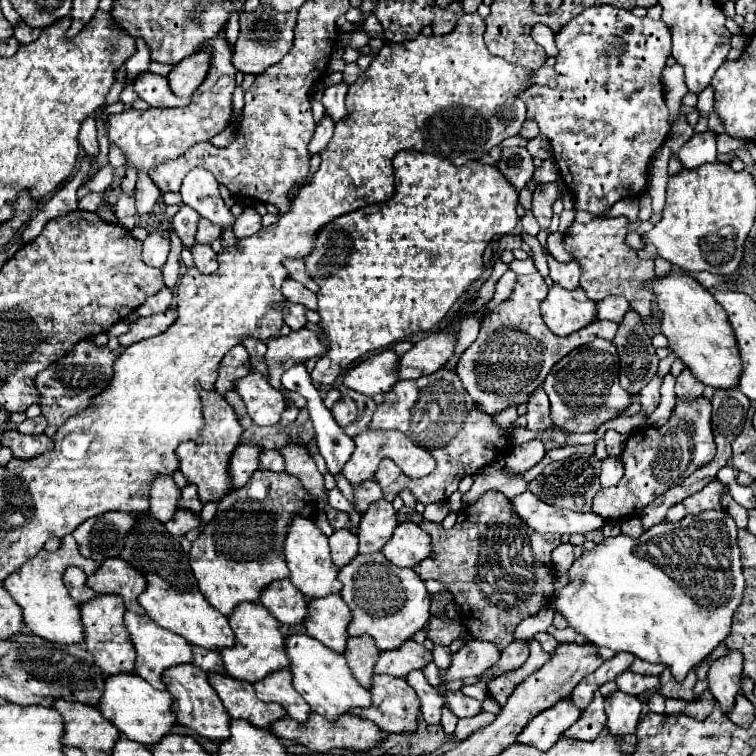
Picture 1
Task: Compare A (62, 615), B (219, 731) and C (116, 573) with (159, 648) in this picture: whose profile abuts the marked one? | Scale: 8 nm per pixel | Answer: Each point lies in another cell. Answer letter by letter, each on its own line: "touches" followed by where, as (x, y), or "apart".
A: apart
B: touches (169, 668)
C: touches (135, 612)

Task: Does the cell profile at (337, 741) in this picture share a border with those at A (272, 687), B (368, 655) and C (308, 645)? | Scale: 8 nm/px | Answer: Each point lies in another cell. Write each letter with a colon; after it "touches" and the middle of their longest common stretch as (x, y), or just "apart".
A: touches (297, 720)
B: apart
C: touches (327, 718)

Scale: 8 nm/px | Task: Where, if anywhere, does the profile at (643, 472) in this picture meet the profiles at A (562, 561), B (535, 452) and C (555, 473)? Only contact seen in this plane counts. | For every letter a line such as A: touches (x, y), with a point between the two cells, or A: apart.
A: apart
B: apart
C: touches (593, 498)

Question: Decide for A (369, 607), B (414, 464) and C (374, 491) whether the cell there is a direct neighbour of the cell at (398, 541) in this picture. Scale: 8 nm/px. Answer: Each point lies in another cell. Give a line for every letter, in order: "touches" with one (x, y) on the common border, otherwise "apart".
A: touches (395, 564)
B: apart
C: apart

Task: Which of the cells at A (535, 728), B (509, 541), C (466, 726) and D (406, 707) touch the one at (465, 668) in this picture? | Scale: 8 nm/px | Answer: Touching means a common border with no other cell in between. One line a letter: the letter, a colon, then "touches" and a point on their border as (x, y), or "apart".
A: apart
B: touches (494, 644)
C: apart
D: apart

